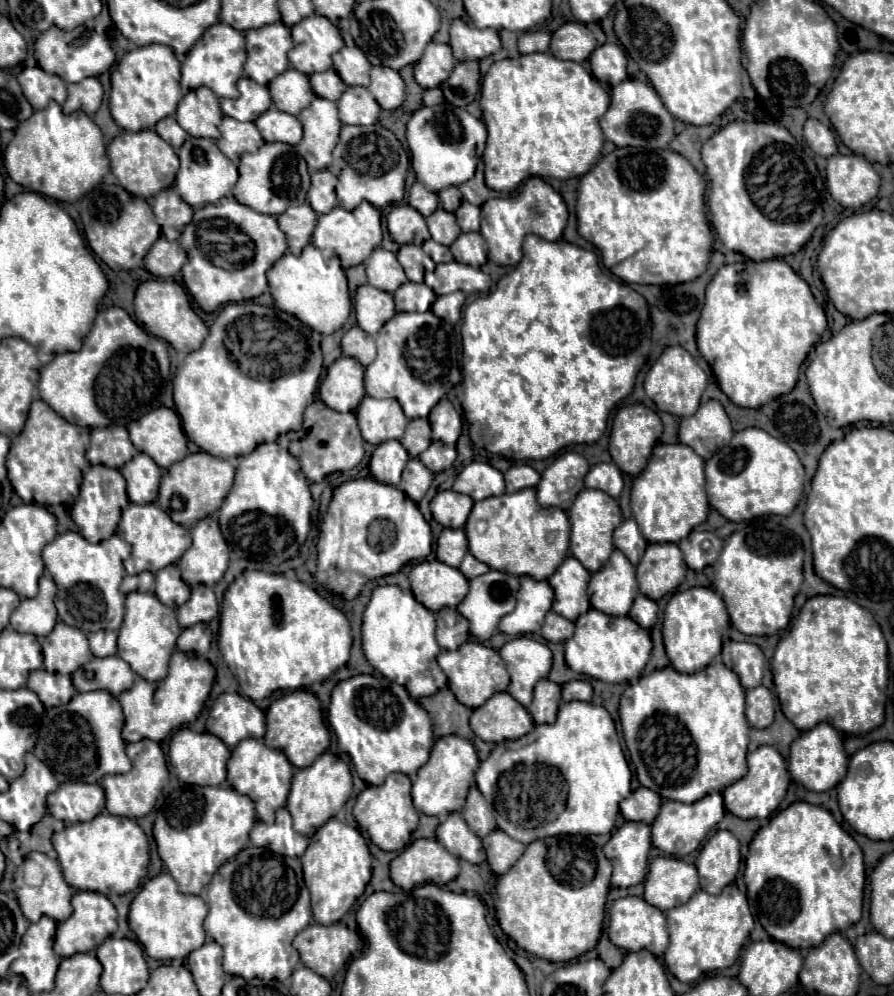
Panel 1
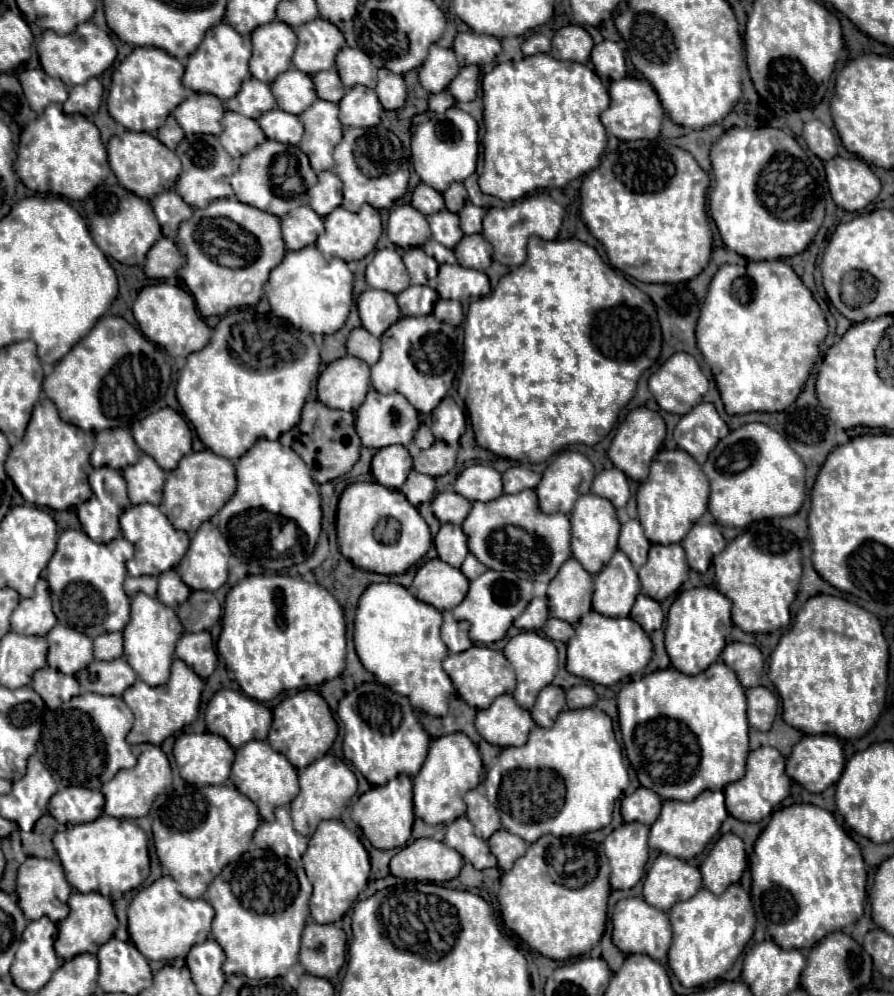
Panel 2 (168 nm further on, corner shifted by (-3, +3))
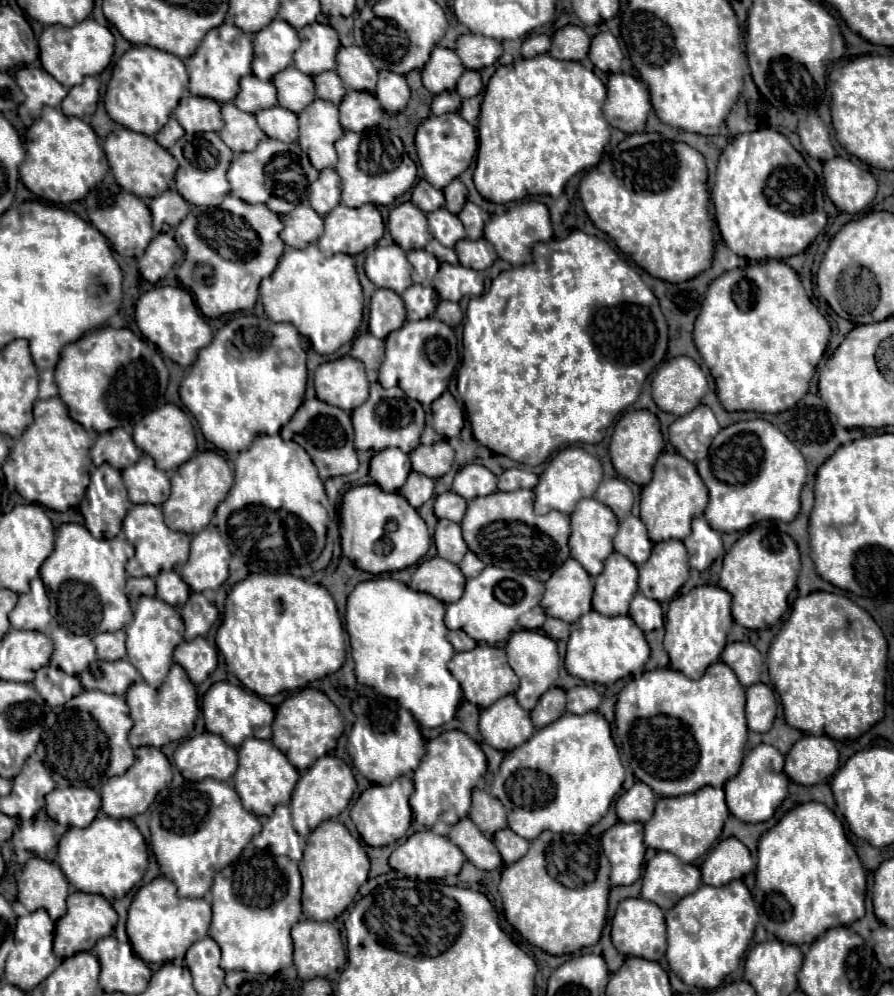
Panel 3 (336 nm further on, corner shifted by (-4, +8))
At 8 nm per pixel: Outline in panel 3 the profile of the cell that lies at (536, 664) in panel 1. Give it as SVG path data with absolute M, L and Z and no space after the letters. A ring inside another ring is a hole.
M517 630L507 640L505 652L507 652L507 658L509 658L509 666L513 668L513 672L521 680L519 690L515 692L515 698L521 704L521 708L533 710L537 700L541 698L541 694L553 686L553 682L555 682L555 678L559 674L557 644L555 644L553 638L549 638L543 632L537 632L537 630Z

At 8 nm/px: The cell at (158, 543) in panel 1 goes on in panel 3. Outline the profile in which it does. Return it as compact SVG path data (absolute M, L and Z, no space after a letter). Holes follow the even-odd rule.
M155 504L133 506L123 520L123 532L127 540L135 546L135 555L125 567L130 577L153 576L155 578L163 570L173 570L177 564L185 564L189 556L189 536L185 532L175 532L167 528L161 506Z

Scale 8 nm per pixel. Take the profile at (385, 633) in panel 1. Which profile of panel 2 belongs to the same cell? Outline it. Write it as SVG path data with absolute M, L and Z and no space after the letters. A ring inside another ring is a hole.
M372 583L358 599L356 617L354 617L354 647L362 661L362 665L380 681L380 685L388 685L394 693L408 697L410 705L416 711L422 711L430 717L444 717L448 713L448 703L456 695L450 677L442 669L442 661L448 655L446 645L440 639L442 613L432 609L432 605L424 605L424 601L410 595L408 589L396 583Z

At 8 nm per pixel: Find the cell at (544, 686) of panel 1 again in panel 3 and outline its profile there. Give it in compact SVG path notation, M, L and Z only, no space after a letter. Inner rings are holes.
M549 688L541 700L537 702L537 706L531 710L531 720L535 724L535 728L543 728L545 724L551 724L553 720L557 720L557 716L561 716L565 712L565 690L561 688Z

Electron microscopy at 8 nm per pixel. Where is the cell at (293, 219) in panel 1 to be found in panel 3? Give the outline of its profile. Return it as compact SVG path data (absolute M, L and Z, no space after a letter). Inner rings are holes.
M297 204L295 210L291 210L289 214L283 216L283 224L285 224L285 230L281 232L281 238L291 248L305 248L307 244L317 242L323 232L323 218L309 204Z

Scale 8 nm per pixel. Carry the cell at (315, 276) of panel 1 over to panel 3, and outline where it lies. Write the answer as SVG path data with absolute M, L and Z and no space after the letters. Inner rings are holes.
M309 244L301 250L295 248L285 248L275 272L261 280L261 302L265 306L265 314L273 320L273 322L289 322L293 324L301 336L309 338L313 348L319 354L331 354L335 352L339 346L343 346L345 342L349 342L363 318L363 292L361 292L361 284L355 272L355 262L351 256L347 254L335 254L331 258L325 258L319 248L315 244Z

